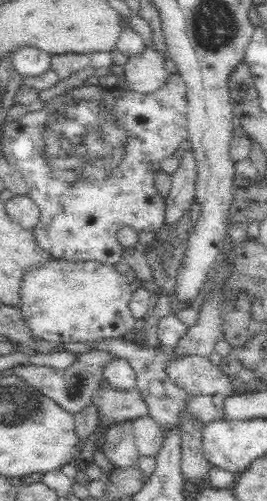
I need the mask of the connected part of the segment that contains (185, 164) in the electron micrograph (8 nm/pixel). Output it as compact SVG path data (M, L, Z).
M194 151L179 157L178 169L171 175L171 190L166 198L164 225L179 227L190 207L196 188L198 167Z

